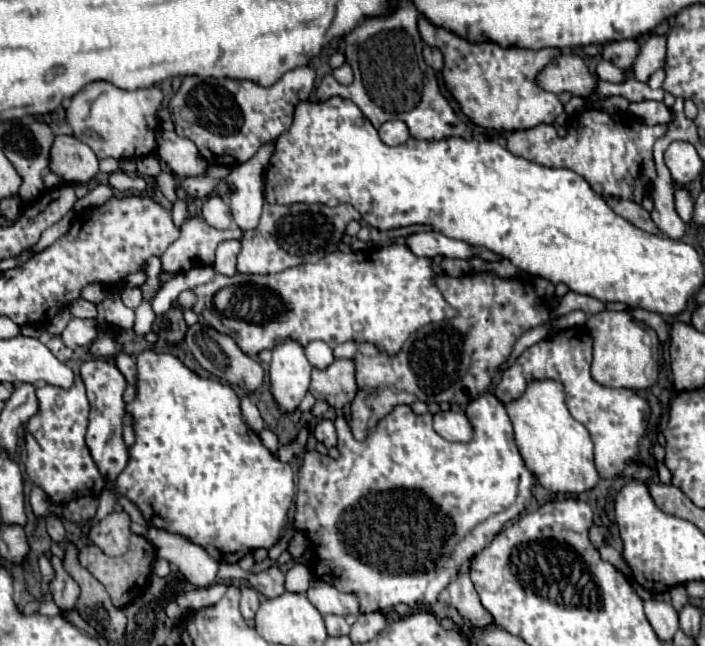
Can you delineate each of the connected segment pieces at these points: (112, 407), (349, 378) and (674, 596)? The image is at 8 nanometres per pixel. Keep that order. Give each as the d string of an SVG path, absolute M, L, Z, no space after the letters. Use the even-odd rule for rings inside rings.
M95 358L87 360L81 364L81 378L87 388L87 398L91 404L91 414L89 414L89 428L87 428L87 448L99 464L99 472L109 480L115 482L121 470L129 462L129 446L123 442L123 414L125 414L125 402L123 402L123 392L125 392L125 378L119 372L119 368L107 360Z
M335 360L327 370L313 370L309 392L325 400L335 410L343 410L357 396L357 378L353 360Z
M681 584L673 586L669 592L671 592L671 602L673 602L673 606L675 606L677 610L679 610L683 604L689 602L689 596L687 596L687 592L685 592L685 588L683 588Z

